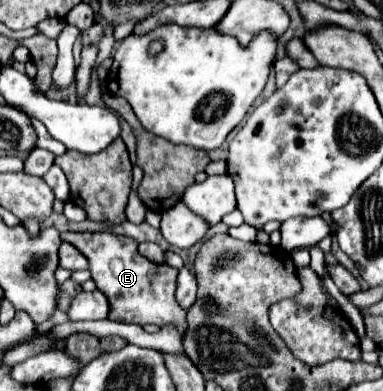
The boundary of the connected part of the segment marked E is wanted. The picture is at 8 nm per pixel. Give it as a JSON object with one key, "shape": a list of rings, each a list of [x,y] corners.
{"shape":[[[64,232],[60,234],[64,242],[76,246],[90,262],[90,272],[96,288],[106,294],[110,302],[108,320],[128,322],[128,324],[172,324],[180,336],[186,334],[186,312],[178,308],[176,286],[178,270],[168,264],[154,264],[138,252],[138,242],[128,236],[118,236],[112,232]]]}

